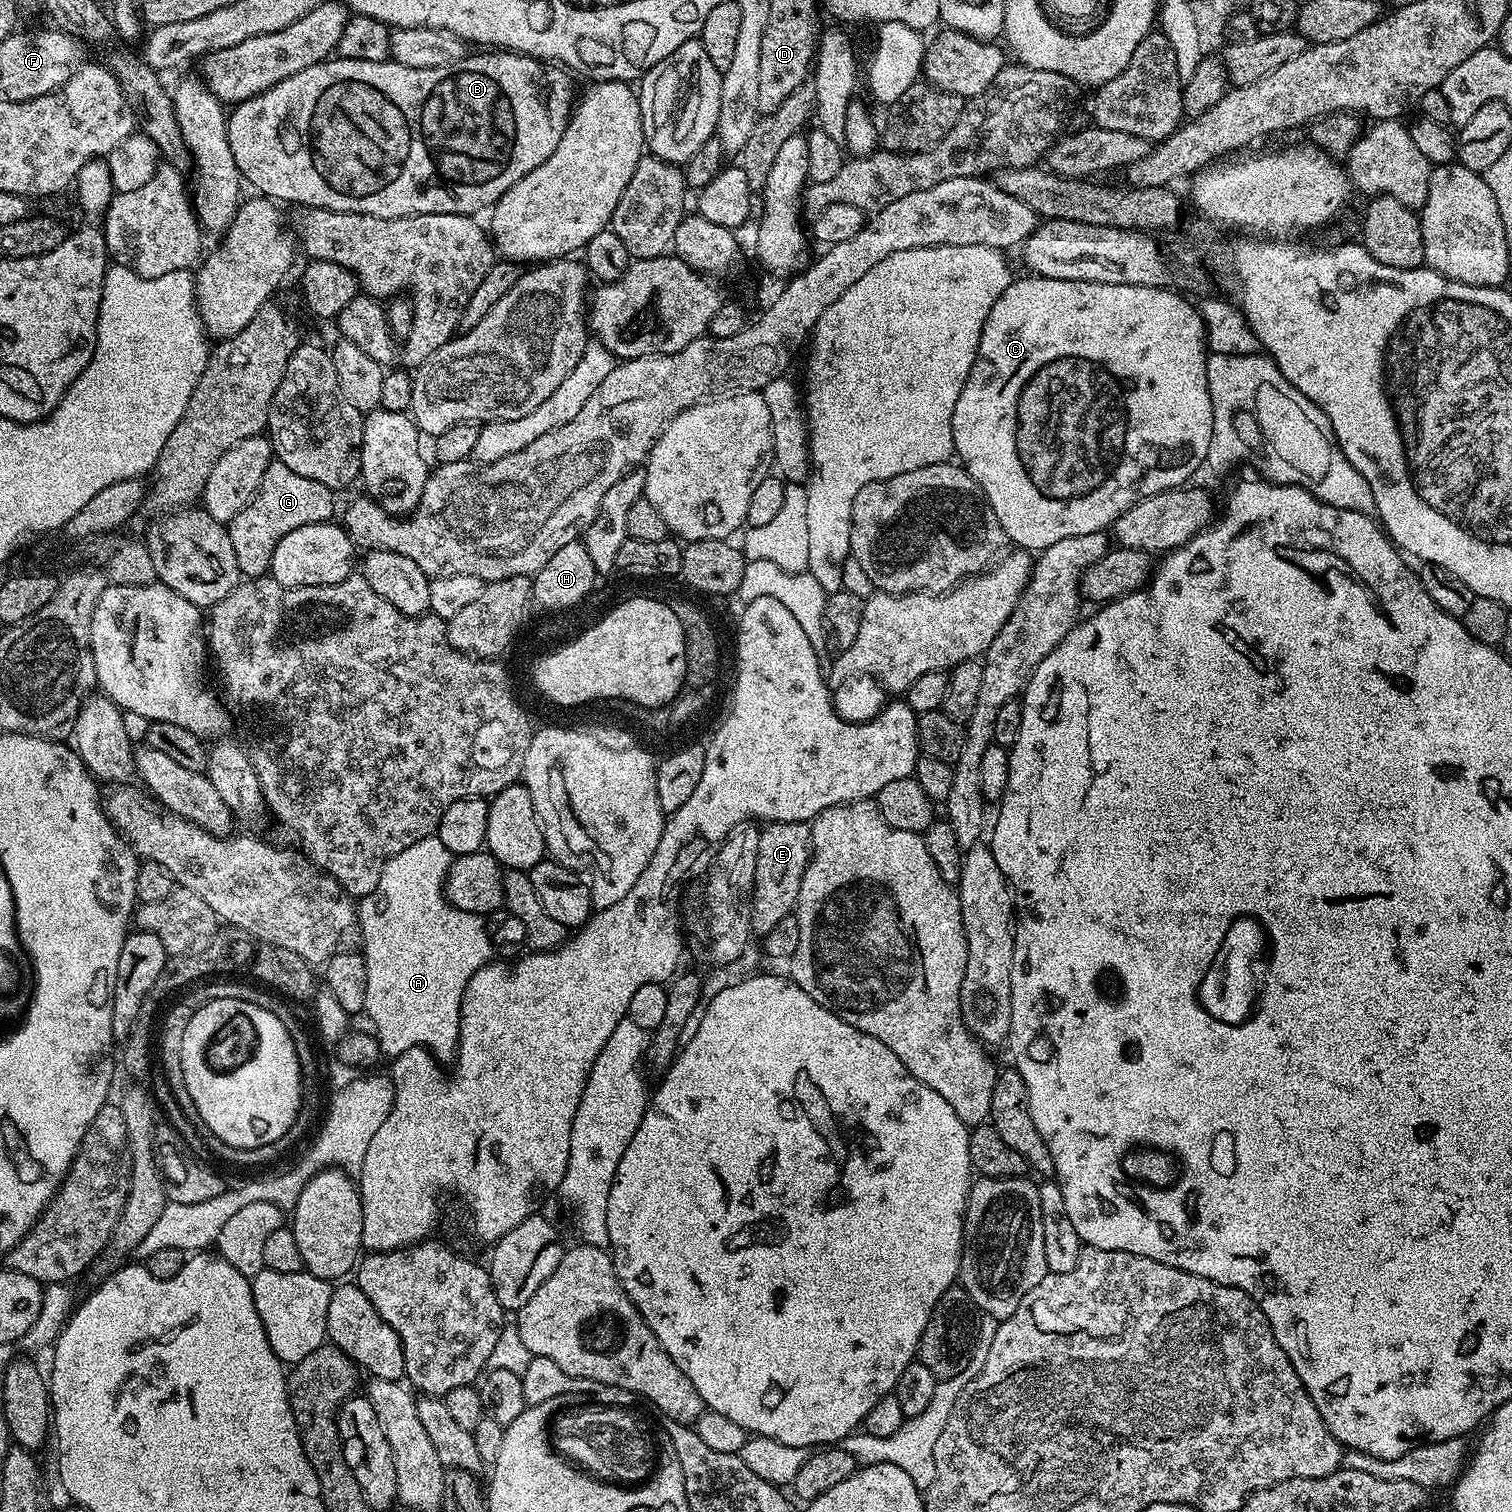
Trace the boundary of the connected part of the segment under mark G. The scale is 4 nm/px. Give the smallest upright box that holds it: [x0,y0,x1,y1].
[227,459,334,577]

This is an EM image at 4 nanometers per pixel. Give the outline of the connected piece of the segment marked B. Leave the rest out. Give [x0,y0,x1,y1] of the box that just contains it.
[227,50,574,218]

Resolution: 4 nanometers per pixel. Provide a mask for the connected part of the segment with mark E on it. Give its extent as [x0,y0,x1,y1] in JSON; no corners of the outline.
[752,822,812,938]

